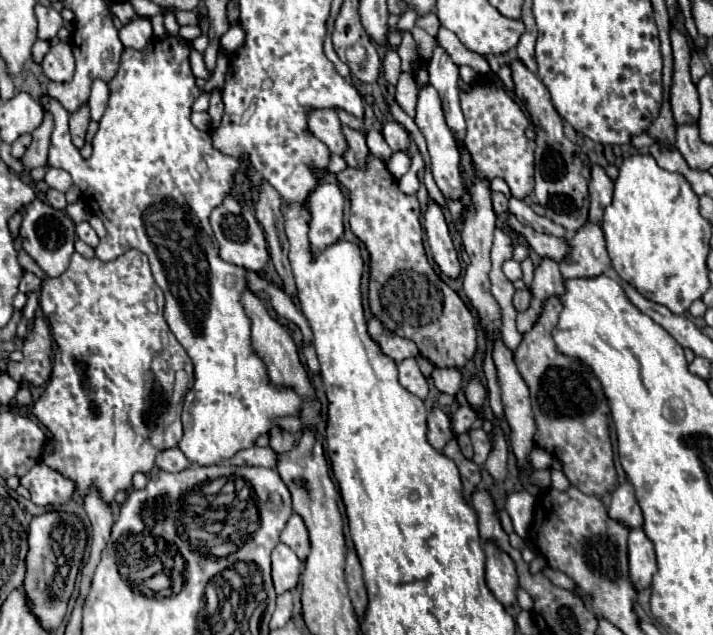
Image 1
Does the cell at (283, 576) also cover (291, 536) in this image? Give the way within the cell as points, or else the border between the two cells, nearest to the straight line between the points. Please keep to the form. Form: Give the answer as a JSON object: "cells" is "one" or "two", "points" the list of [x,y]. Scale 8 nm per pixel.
{"cells":"two","points":[[281,543],[284,543],[286,544],[286,546],[289,546],[296,553],[296,556],[298,556],[300,562],[303,563]]}

